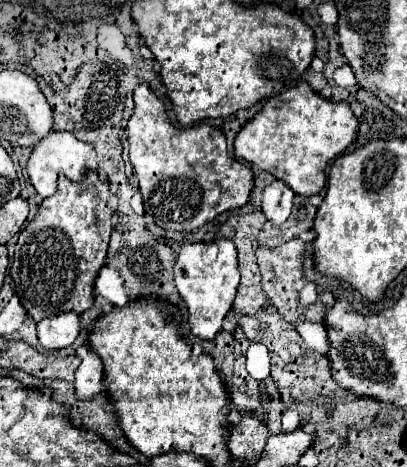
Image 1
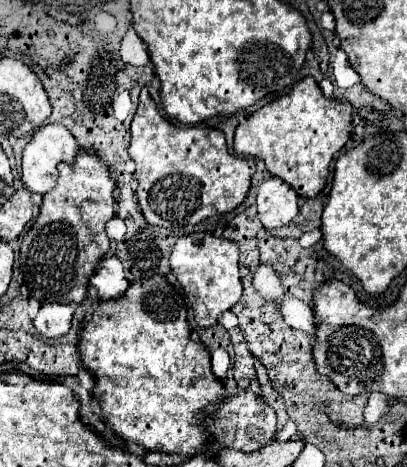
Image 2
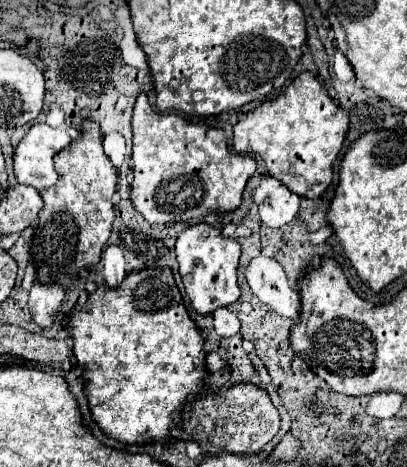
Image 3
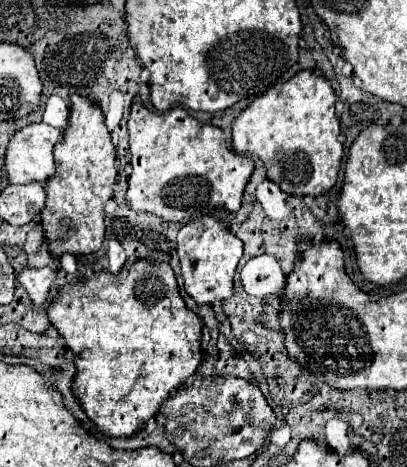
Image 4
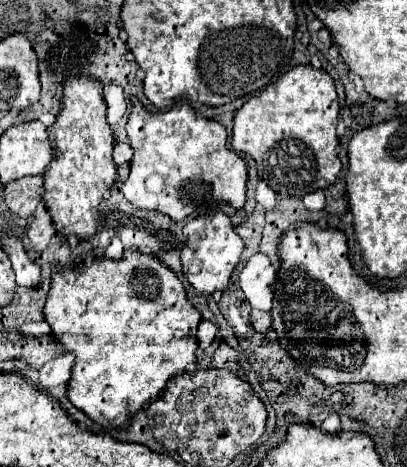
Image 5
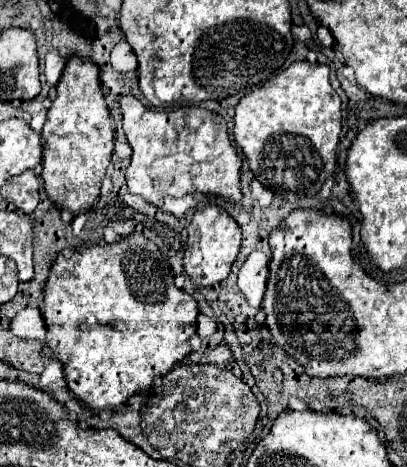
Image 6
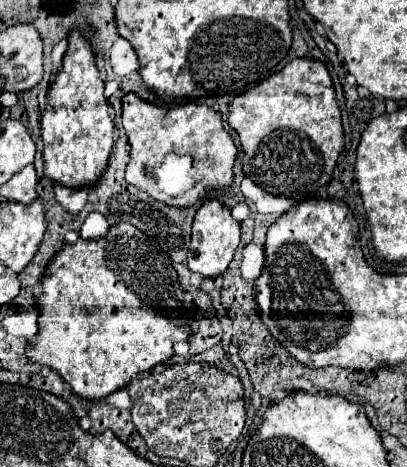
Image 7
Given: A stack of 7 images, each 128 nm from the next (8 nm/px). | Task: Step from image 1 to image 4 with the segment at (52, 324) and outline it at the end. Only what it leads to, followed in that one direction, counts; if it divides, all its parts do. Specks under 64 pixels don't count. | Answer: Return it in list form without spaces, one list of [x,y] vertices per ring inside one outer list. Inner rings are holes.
[[[24,268],[18,274],[18,282],[26,288],[34,306],[42,306],[46,302],[54,278],[56,272],[50,268]]]

